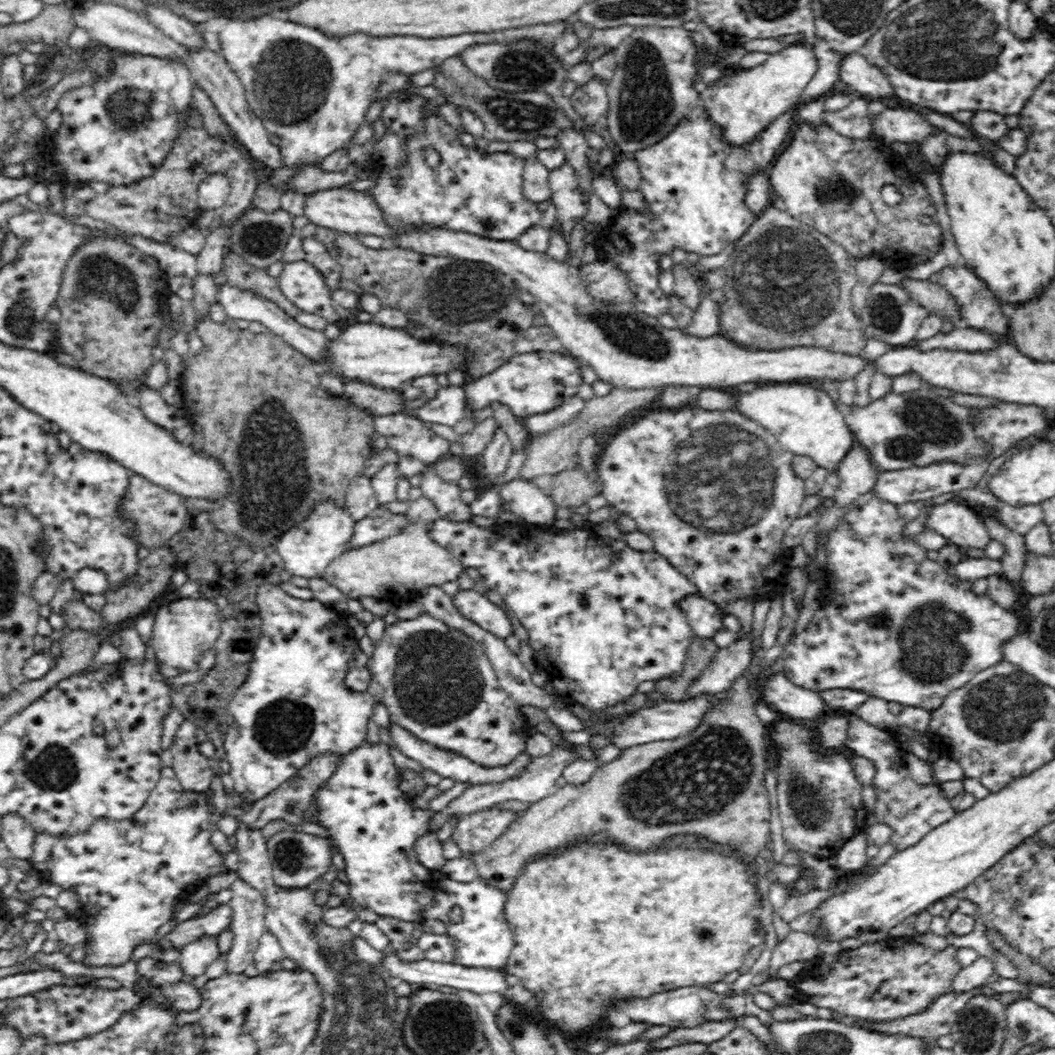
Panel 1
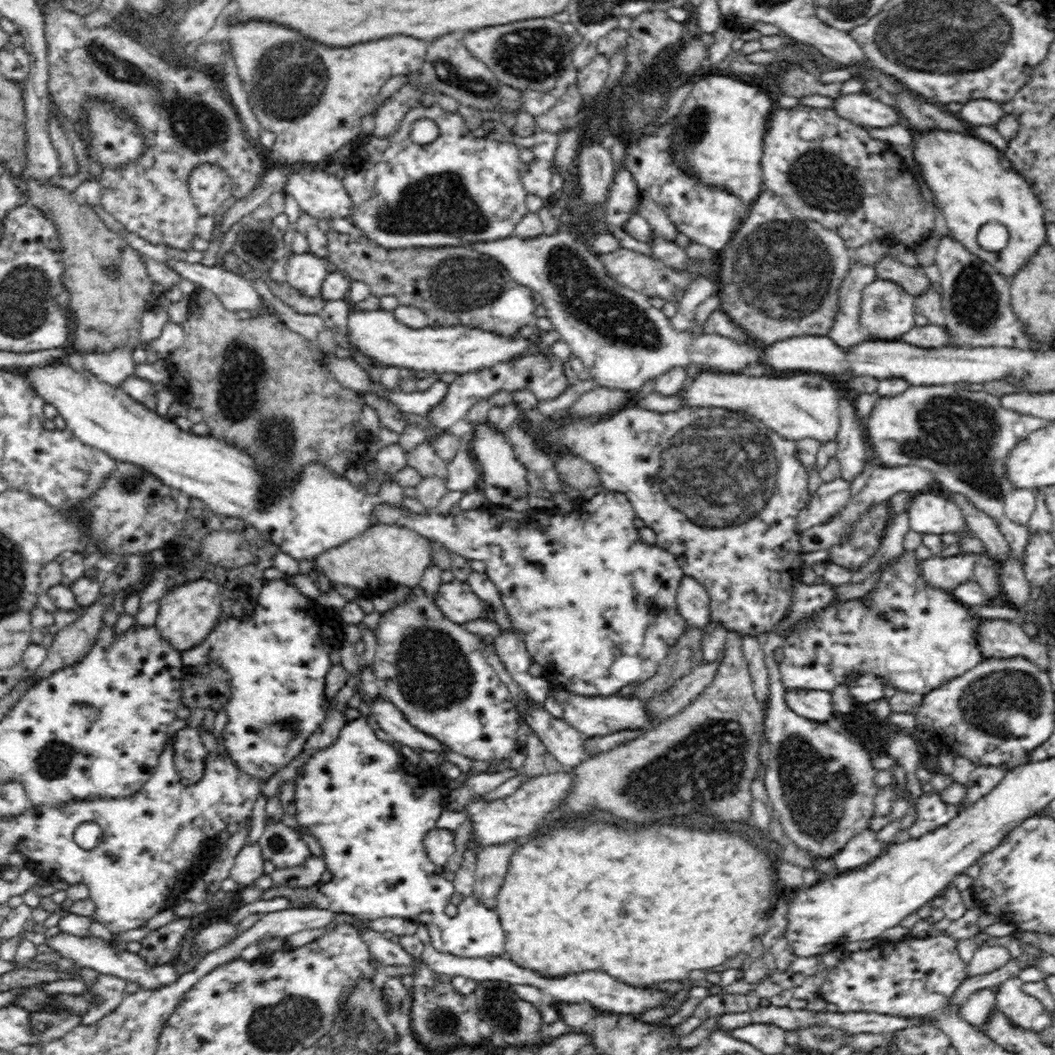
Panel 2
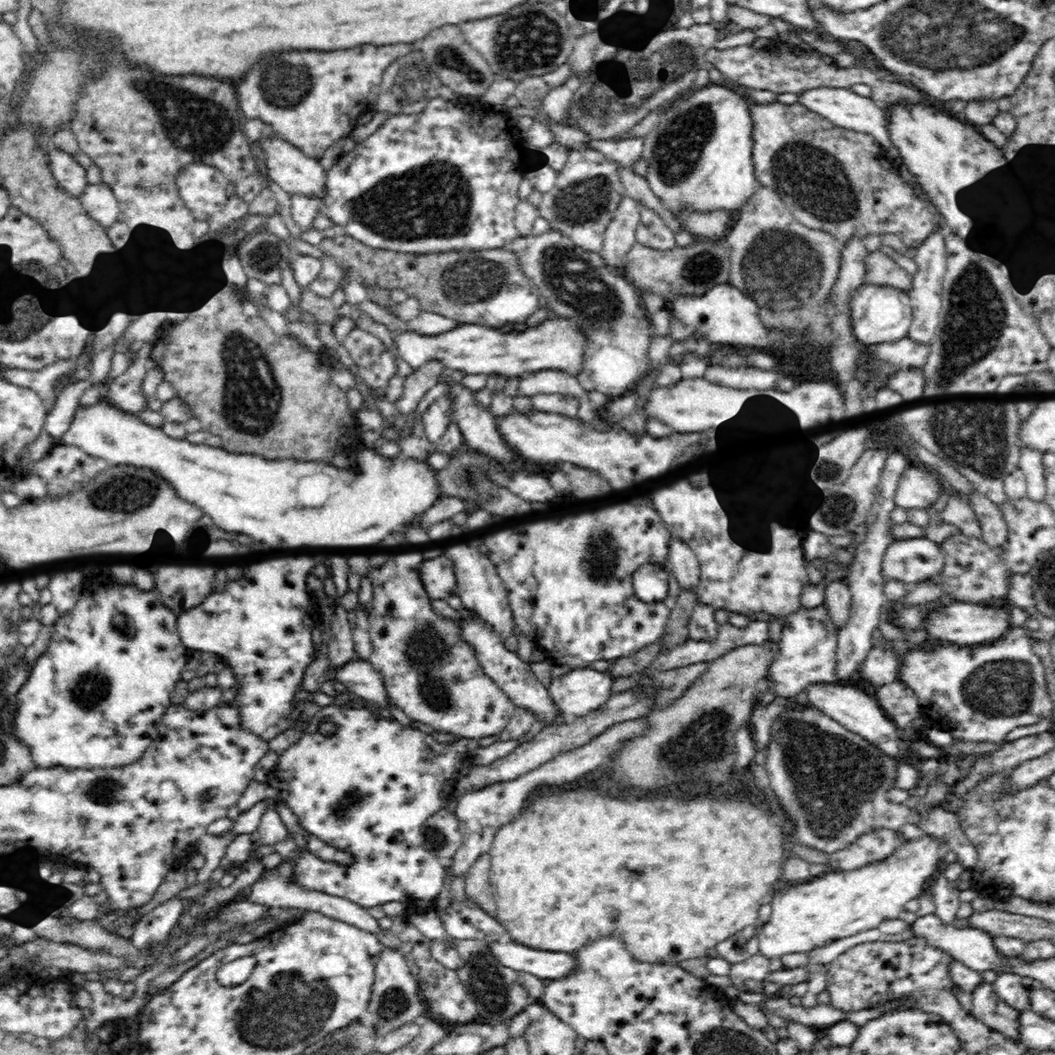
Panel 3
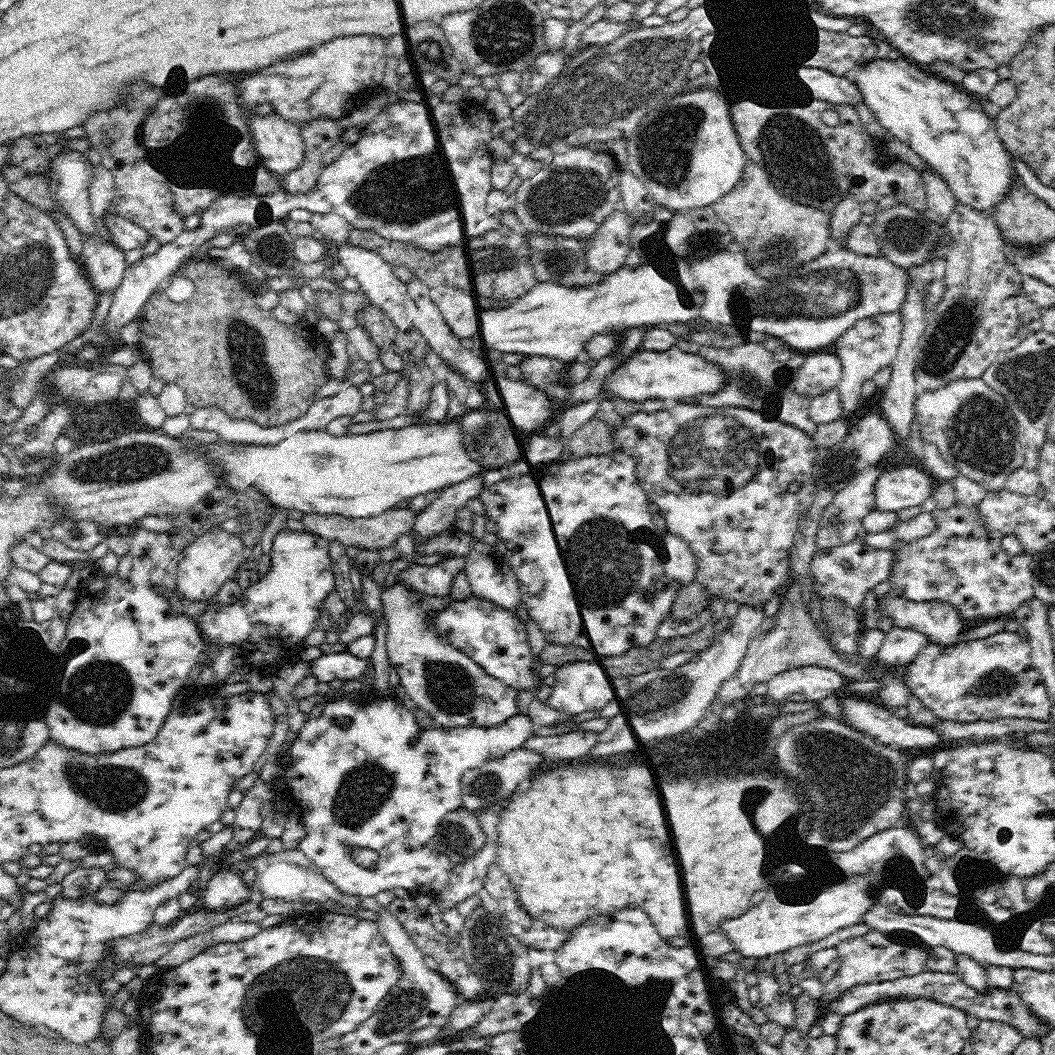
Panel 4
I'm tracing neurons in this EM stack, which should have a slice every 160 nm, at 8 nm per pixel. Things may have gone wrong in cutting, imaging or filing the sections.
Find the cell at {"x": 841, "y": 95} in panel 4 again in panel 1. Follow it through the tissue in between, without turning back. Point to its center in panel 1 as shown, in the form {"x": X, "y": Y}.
{"x": 899, "y": 123}

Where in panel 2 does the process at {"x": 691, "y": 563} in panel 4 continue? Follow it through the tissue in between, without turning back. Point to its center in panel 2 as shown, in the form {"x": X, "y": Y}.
{"x": 693, "y": 600}

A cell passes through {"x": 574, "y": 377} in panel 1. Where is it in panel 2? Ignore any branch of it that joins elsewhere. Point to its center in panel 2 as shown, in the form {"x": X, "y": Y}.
{"x": 543, "y": 375}

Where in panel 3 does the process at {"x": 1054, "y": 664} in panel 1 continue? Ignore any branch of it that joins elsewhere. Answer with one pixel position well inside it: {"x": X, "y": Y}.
{"x": 961, "y": 624}

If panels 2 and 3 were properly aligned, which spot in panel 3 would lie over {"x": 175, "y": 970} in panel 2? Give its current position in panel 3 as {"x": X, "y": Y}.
{"x": 174, "y": 964}

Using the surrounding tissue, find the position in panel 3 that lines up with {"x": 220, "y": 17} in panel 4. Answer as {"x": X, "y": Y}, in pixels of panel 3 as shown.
{"x": 219, "y": 18}

